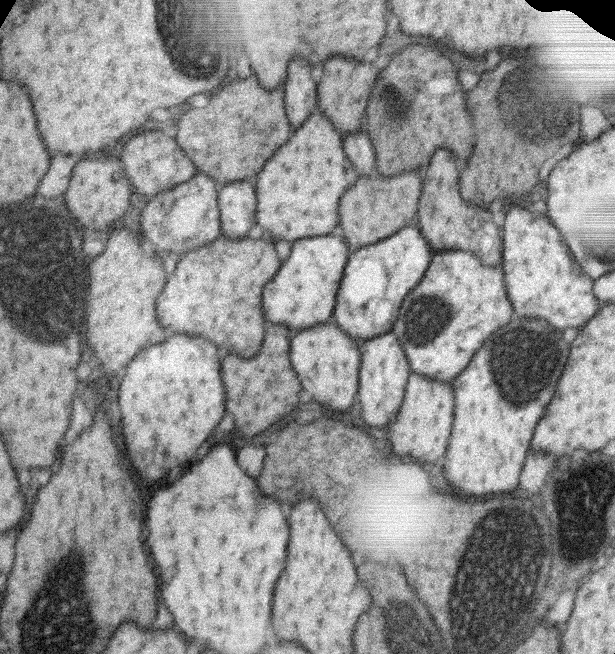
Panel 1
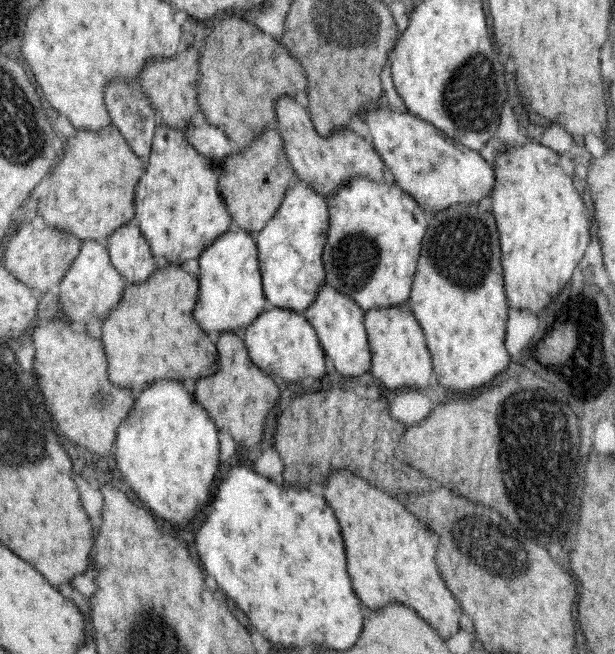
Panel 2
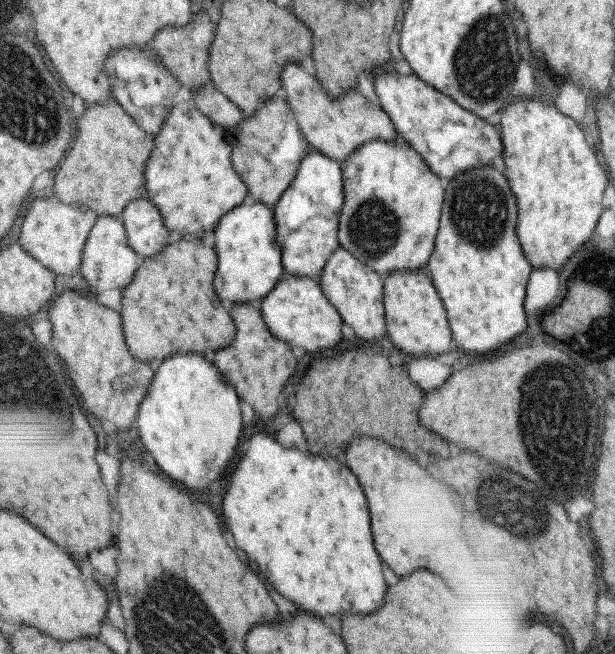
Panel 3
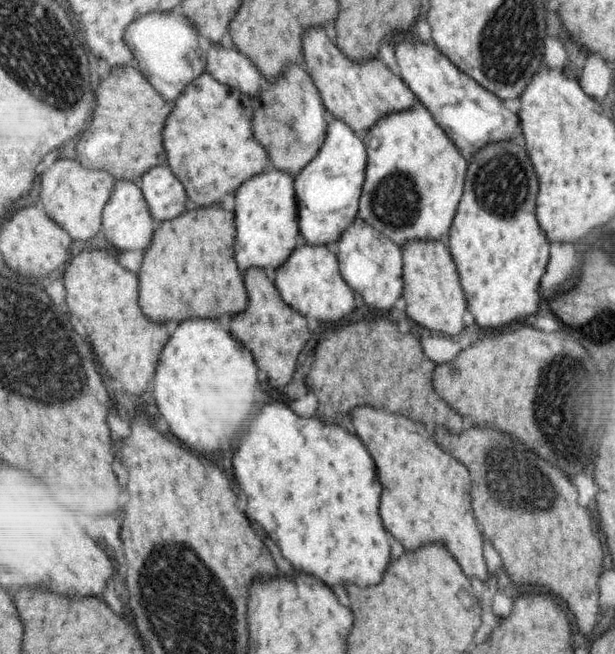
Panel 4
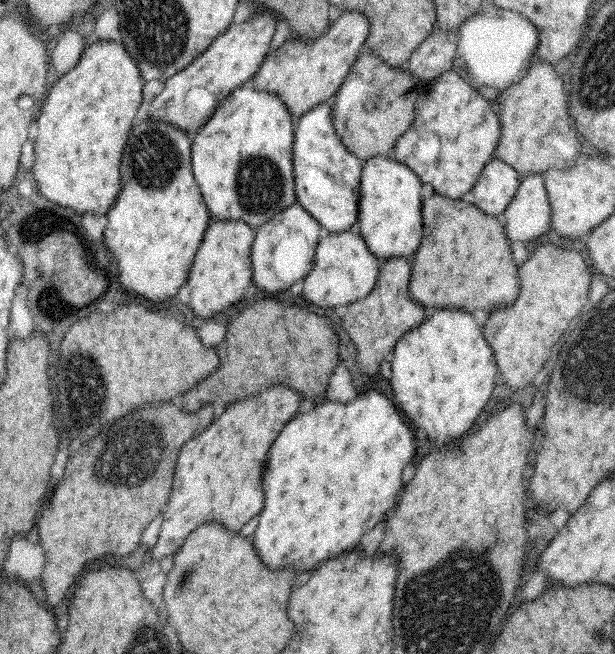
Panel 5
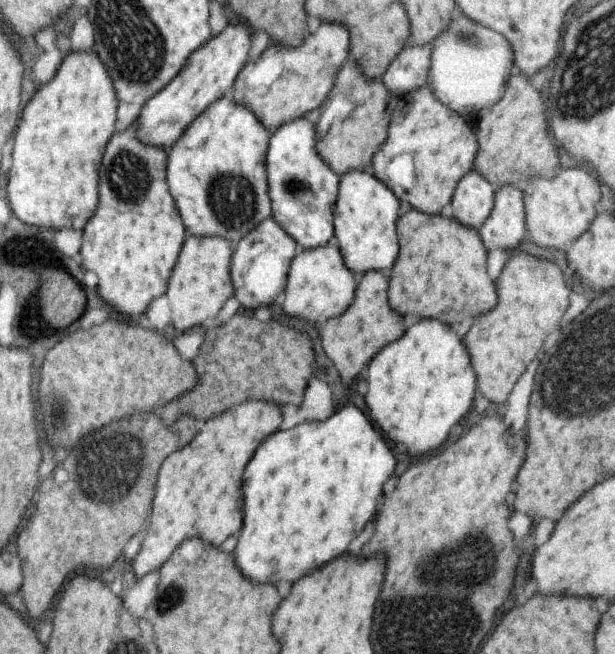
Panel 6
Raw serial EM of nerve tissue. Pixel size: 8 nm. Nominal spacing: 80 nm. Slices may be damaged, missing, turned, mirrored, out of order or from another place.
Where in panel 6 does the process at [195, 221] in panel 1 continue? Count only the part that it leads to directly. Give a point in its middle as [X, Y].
[503, 229]

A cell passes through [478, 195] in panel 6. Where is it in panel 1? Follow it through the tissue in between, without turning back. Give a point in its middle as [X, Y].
[238, 202]

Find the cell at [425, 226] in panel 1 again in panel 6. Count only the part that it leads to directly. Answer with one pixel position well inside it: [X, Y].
[284, 83]

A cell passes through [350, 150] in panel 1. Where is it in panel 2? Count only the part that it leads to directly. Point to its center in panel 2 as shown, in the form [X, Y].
[214, 143]

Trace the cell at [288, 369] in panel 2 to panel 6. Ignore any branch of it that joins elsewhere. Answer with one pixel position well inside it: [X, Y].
[317, 287]

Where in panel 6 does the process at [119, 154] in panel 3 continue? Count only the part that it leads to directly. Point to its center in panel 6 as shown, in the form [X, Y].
[511, 141]

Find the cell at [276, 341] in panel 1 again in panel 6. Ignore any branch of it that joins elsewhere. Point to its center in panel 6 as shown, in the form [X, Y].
[347, 341]

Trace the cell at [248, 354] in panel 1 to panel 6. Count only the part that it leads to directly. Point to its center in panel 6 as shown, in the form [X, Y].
[440, 273]

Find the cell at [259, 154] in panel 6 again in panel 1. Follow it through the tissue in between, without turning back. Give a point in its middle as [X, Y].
[460, 302]

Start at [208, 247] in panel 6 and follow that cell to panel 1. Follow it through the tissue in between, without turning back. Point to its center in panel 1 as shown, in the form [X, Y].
[421, 431]

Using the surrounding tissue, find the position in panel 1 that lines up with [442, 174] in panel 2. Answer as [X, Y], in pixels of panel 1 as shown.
[551, 280]

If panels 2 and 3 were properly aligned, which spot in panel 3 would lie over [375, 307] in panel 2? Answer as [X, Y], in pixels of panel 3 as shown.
[392, 283]

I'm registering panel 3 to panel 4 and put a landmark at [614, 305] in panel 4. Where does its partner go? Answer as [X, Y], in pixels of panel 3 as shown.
[598, 315]

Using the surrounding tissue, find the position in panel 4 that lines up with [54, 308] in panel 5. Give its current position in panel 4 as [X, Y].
[597, 325]

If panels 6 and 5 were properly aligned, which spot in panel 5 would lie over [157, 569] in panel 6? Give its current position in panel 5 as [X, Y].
[177, 543]

